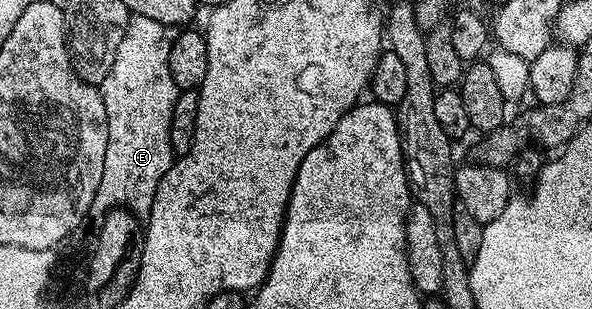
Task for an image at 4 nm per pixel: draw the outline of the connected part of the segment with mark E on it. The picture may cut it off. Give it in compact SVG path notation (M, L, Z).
M141 16L137 22L138 24L128 24L125 28L125 36L121 36L121 44L117 44L117 60L113 60L113 68L109 76L105 76L101 87L105 100L105 116L109 124L109 144L105 148L105 168L101 172L101 184L97 184L97 196L91 205L91 214L95 216L108 214L116 208L126 208L136 218L146 219L153 208L157 184L161 184L173 161L169 124L173 116L173 104L179 99L181 91L169 72L169 48L173 48L177 30L174 26L149 20L149 16Z

